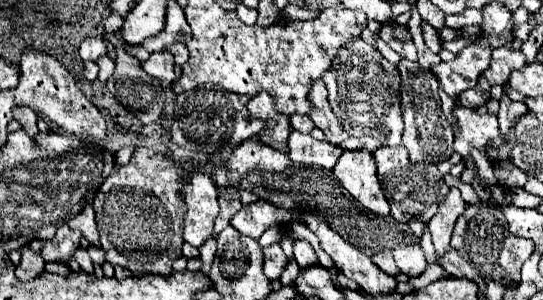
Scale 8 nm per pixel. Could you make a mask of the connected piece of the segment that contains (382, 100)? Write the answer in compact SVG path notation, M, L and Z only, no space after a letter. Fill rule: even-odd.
M364 40L350 42L342 46L334 58L330 70L324 74L324 84L328 90L328 102L336 118L342 122L350 136L372 136L382 142L382 146L402 144L402 110L400 110L400 80L398 68L390 64L376 48L368 46Z

